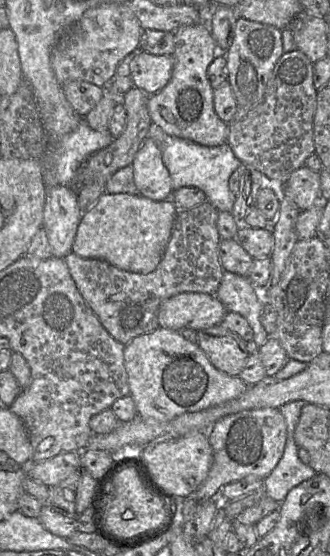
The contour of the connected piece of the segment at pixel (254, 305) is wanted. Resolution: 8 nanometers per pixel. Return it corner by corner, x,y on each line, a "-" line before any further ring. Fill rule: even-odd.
224,271
215,294
228,312
238,313
248,321
253,330
253,340
259,348
270,339
260,322
265,303
264,290
254,287
244,276

